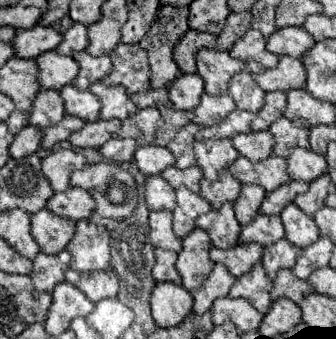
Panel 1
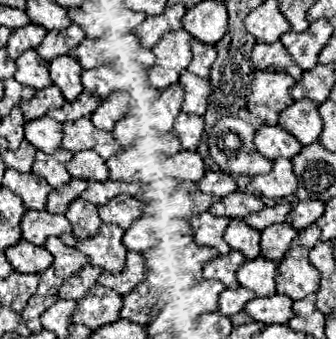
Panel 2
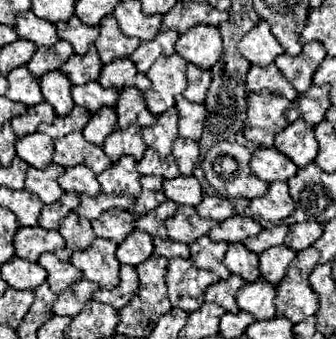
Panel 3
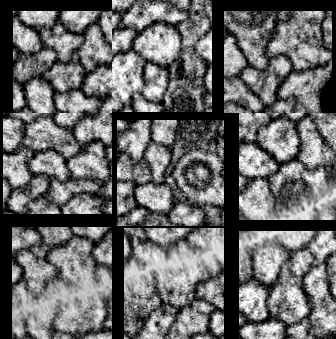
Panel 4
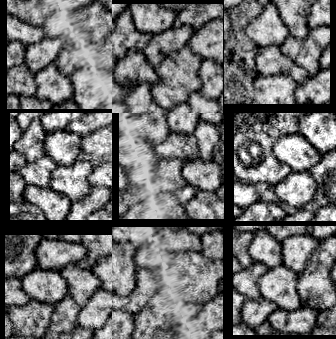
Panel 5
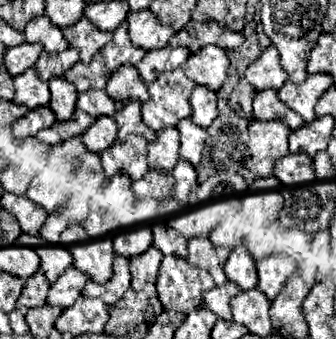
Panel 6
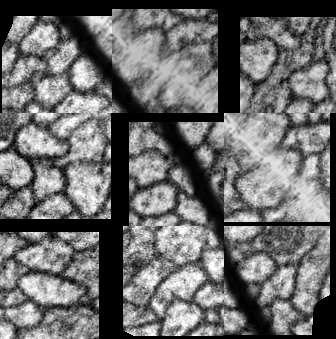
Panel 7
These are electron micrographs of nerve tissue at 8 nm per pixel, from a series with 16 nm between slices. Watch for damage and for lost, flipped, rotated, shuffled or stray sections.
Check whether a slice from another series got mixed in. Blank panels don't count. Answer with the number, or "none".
none

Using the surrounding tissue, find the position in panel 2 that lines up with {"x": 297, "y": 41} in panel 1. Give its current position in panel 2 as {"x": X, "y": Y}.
{"x": 22, "y": 256}

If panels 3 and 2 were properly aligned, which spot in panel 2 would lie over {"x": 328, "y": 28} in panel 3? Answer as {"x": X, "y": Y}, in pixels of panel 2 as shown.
{"x": 334, "y": 6}

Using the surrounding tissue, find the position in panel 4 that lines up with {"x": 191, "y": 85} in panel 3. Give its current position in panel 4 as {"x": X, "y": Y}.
{"x": 149, "y": 84}

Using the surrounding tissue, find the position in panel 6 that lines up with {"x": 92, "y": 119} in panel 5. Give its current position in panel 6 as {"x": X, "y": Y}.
{"x": 64, "y": 130}

